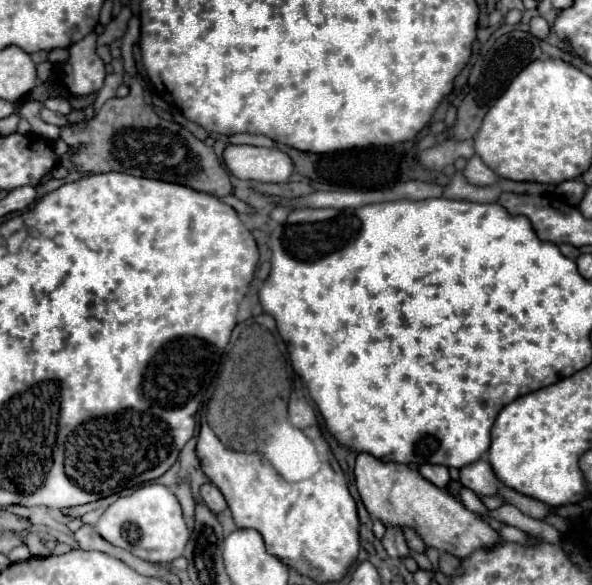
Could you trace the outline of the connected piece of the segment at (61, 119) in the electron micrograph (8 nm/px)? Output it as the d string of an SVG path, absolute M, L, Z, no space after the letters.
M41 107L41 119L43 119L45 123L53 123L53 125L59 125L59 127L69 125L69 121L67 121L65 115L55 113L55 111L49 111L47 107Z

